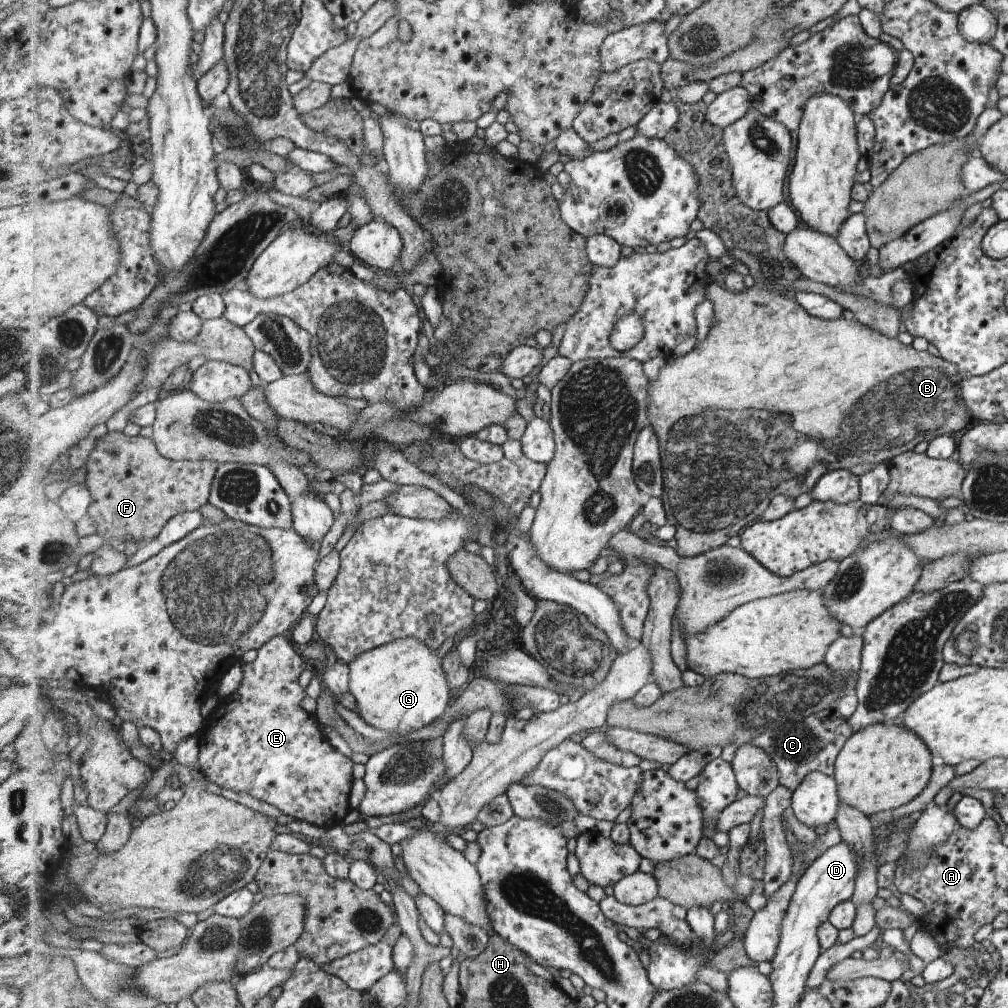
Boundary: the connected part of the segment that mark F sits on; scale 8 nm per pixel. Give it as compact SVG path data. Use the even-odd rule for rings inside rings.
M123 430L108 432L96 440L87 461L85 483L92 498L88 516L97 526L96 534L102 536L105 542L116 544L130 534L131 540L138 547L143 547L163 530L171 518L189 510L199 511L210 502L213 479L219 466L218 462L211 461L172 461L161 454L152 437L129 436Z

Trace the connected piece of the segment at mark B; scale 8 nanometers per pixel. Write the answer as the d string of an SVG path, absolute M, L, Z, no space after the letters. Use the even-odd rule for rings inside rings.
M716 279L716 281L709 286L709 290L707 290L707 300L711 300L714 305L714 312L717 316L717 322L715 322L715 326L710 328L706 339L692 350L690 353L683 355L682 357L673 357L668 360L668 363L663 367L660 371L660 375L657 380L651 381L651 386L649 386L649 400L647 400L647 404L649 404L649 418L651 426L655 428L655 432L657 432L657 436L659 436L659 440L661 442L661 454L662 454L662 464L663 464L663 472L664 472L664 493L662 494L663 506L665 506L665 512L667 512L667 524L663 527L674 526L676 528L676 533L674 539L676 540L676 551L679 556L683 558L699 556L700 554L709 552L714 548L722 547L727 544L733 536L738 536L746 527L755 524L760 520L761 516L765 514L765 511L769 506L771 506L771 502L775 500L776 496L783 494L791 494L793 498L802 495L803 493L807 493L811 491L814 486L820 481L820 478L823 478L825 474L829 473L831 470L837 469L848 469L853 468L855 464L862 463L886 463L891 461L894 456L897 454L901 454L902 452L912 450L912 444L914 441L918 440L927 440L930 441L933 437L937 435L953 435L954 432L957 432L963 428L965 425L969 423L971 416L969 412L967 412L967 408L965 408L965 404L963 404L963 400L961 400L960 396L960 387L959 382L961 382L961 376L957 374L957 366L955 364L951 364L951 362L947 362L947 360L936 357L927 350L925 351L916 351L911 347L911 345L902 344L897 340L897 338L887 338L885 334L879 334L877 330L873 330L873 328L869 328L867 324L863 324L861 320L857 320L856 317L849 318L847 316L843 316L841 318L835 320L827 320L819 317L815 317L800 303L796 300L787 300L781 292L778 290L771 290L769 288L769 284L767 282L759 282L759 284L753 284L752 287L747 288L741 294L734 294L728 291L725 285L721 282L720 279ZM795 422L803 422L803 428L799 426L795 426ZM809 441L816 443L817 446L813 446L813 450L816 450L816 458L821 463L814 464L811 466L811 462L807 462L805 458L799 462L799 460L795 460L795 454L799 454L799 452L795 452L795 450L805 450L805 446L809 446Z

